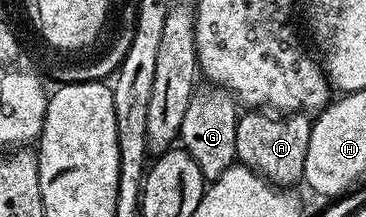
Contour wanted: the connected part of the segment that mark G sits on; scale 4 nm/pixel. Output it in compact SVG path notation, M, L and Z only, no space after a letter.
M217 85L199 86L188 102L180 136L181 146L190 154L192 161L200 165L203 180L213 181L220 178L229 167L235 166L236 125L240 114L239 104L229 91Z

